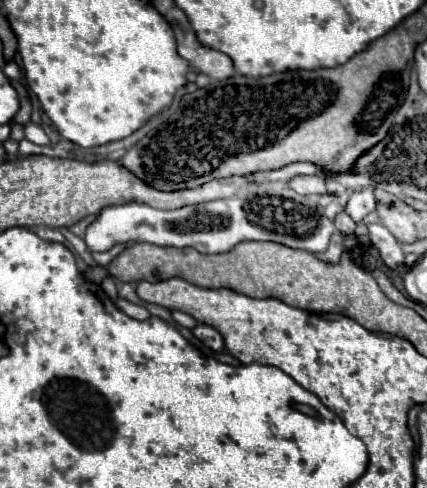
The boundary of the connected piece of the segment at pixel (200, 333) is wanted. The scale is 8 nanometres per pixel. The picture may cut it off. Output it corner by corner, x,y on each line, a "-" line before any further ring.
197,324
195,328
193,328
193,334
205,344
205,346
209,346
211,350
215,350
215,352
221,352
223,350
223,336
215,330
215,328
211,328
211,326
207,326
207,324

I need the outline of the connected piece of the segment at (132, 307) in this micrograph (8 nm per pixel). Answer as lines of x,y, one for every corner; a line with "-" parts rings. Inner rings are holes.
119,298
119,300
115,302
115,306
117,306
119,310
123,310
127,316
135,318
135,320
147,320
147,318
149,318
149,312
147,312
147,308
139,306
139,304
133,304
133,302
125,300
125,298

